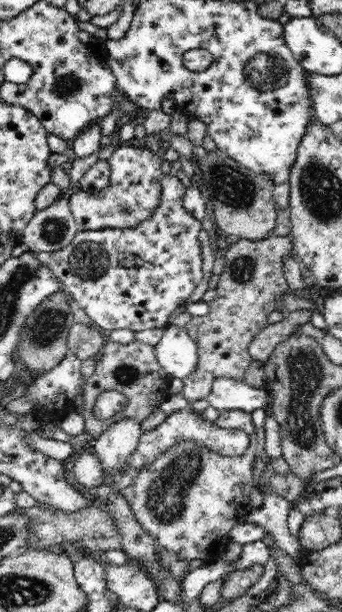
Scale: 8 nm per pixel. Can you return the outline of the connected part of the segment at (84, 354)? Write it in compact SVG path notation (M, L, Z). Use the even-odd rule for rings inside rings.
M75 321L68 333L69 351L78 356L78 359L90 359L94 357L106 341L105 332L97 327L82 325Z

